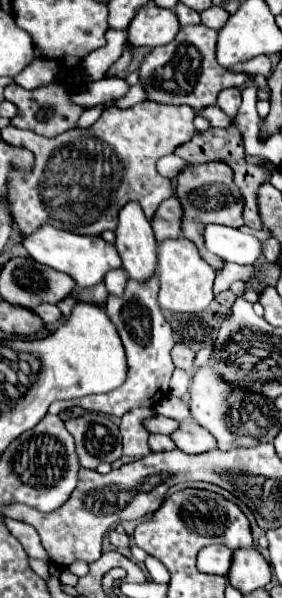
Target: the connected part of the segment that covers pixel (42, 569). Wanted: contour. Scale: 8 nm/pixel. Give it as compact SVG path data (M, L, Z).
M29 557L29 564L32 570L44 580L49 577L49 562Z

